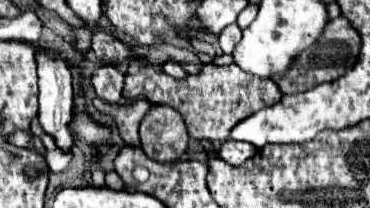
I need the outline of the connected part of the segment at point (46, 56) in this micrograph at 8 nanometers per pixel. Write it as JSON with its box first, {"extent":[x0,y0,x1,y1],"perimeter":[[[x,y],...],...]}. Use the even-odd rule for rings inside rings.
{"extent":[39,46,73,150],"perimeter":[[[39,46],[39,122],[47,134],[55,138],[55,144],[63,150],[69,150],[73,146],[73,138],[67,130],[67,124],[71,120],[73,112],[73,76],[67,64],[57,56],[57,52]]]}

